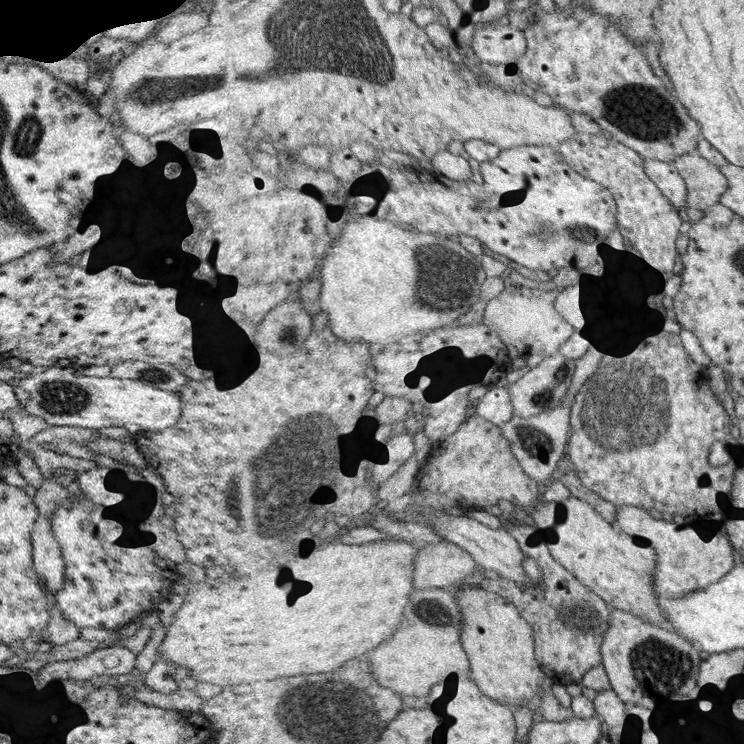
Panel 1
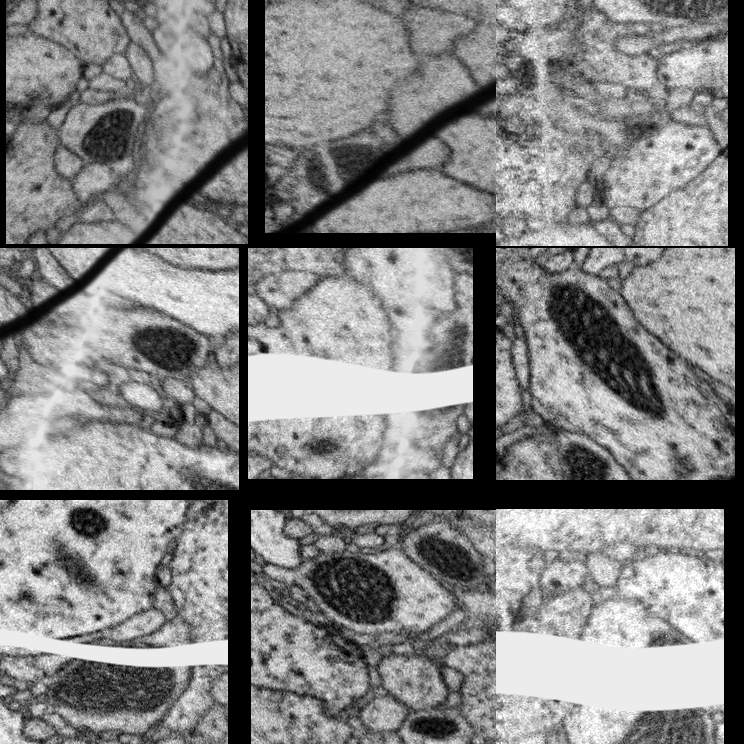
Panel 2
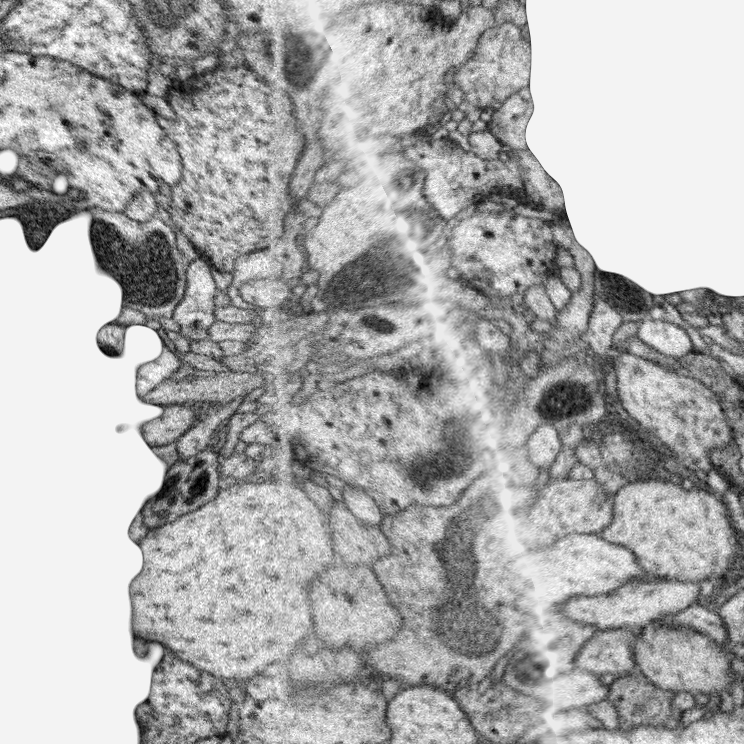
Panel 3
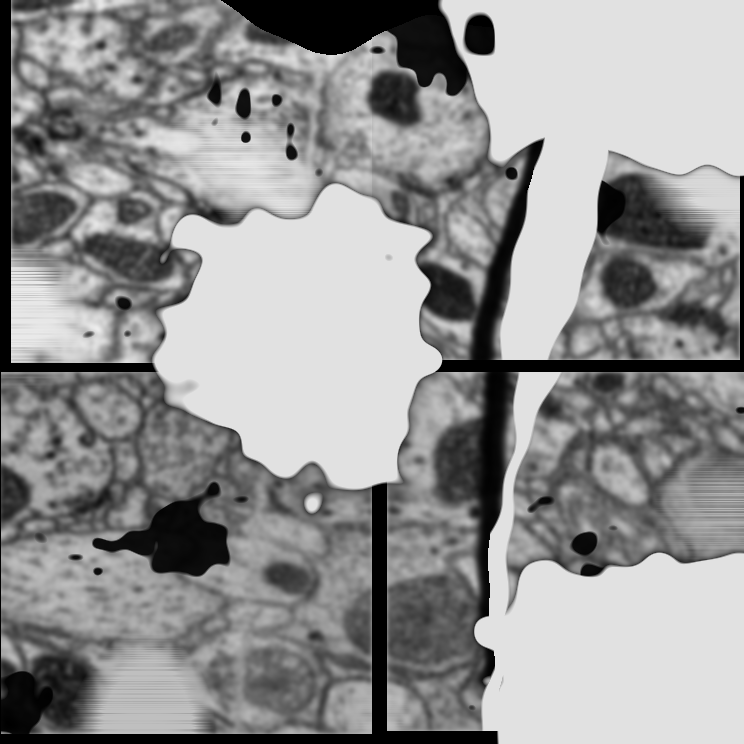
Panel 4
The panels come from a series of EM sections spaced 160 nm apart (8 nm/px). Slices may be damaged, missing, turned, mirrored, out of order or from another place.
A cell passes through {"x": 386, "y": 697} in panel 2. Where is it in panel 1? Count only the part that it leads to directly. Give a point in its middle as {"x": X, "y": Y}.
{"x": 47, "y": 560}

